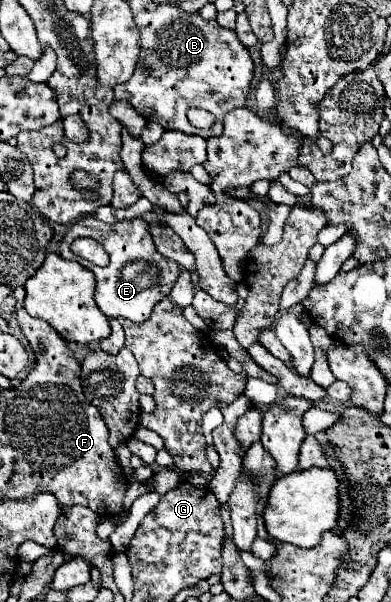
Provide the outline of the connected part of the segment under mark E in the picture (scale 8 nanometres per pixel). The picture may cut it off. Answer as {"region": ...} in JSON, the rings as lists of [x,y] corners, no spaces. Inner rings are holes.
{"region":[[[93,215],[89,217],[83,217],[81,221],[73,223],[71,229],[67,231],[67,235],[63,237],[61,241],[61,251],[59,255],[63,259],[69,259],[69,261],[77,261],[81,263],[83,267],[91,269],[95,273],[95,279],[97,279],[97,289],[95,289],[95,301],[97,301],[97,307],[109,317],[109,319],[119,319],[119,317],[125,317],[125,319],[131,319],[133,323],[143,323],[149,319],[153,307],[165,299],[169,295],[169,291],[173,289],[175,281],[177,281],[177,275],[181,273],[181,267],[171,261],[171,259],[165,259],[157,249],[155,249],[155,243],[153,243],[153,237],[149,233],[149,223],[141,217],[135,217],[135,219],[125,219],[125,221],[119,221],[115,225],[107,225],[99,219],[95,219]],[[77,237],[91,237],[95,239],[97,243],[103,245],[103,249],[109,253],[111,261],[107,267],[97,267],[89,261],[83,261],[79,259],[73,251],[71,251],[71,243],[73,239]]]}

